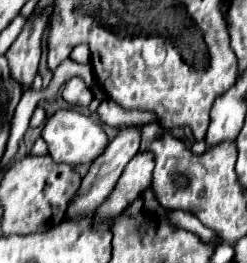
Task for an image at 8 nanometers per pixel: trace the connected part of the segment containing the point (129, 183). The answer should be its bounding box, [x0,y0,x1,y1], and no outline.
[93,152,155,224]

